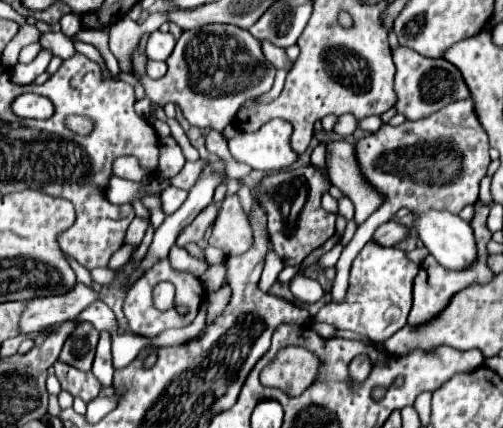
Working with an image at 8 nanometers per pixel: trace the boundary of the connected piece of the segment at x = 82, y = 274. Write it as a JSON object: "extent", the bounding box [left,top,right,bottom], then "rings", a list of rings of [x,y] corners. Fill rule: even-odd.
{"extent":[63,252,93,284],"rings":[[[63,252],[63,256],[65,256],[65,258],[67,258],[67,262],[73,266],[73,272],[75,272],[75,276],[77,276],[77,280],[79,280],[79,282],[83,282],[83,284],[91,284],[91,282],[93,282],[93,280],[91,280],[91,274],[89,274],[89,270],[87,270],[87,268],[83,268],[81,264],[77,264],[77,262],[75,262],[71,256],[67,256],[65,252]]]}

